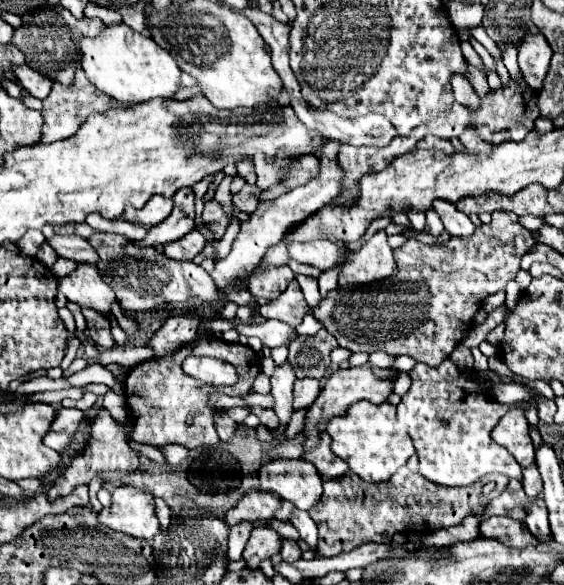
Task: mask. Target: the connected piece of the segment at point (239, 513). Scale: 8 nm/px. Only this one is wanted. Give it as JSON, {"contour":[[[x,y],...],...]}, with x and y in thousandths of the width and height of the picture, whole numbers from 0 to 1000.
{"contour":[[[445,839],[413,870],[402,874],[399,894],[406,894],[406,901],[413,901],[420,894],[438,891],[438,894],[449,894],[452,901],[477,901],[477,887],[484,887],[484,880],[495,867],[498,867],[495,846]]]}

